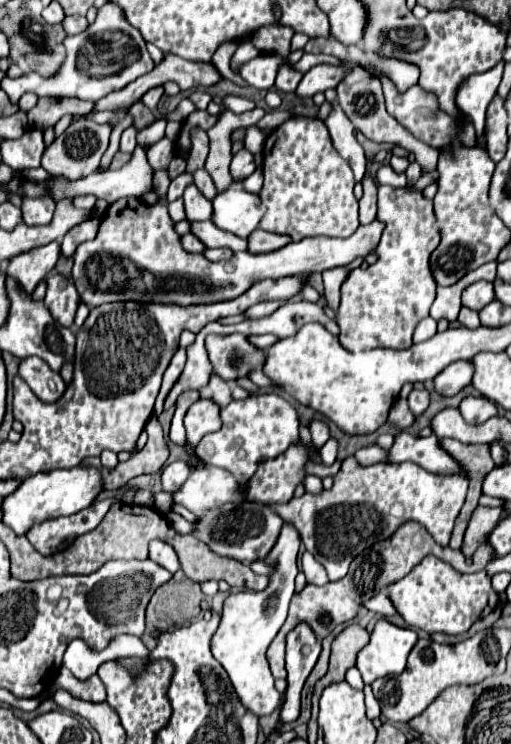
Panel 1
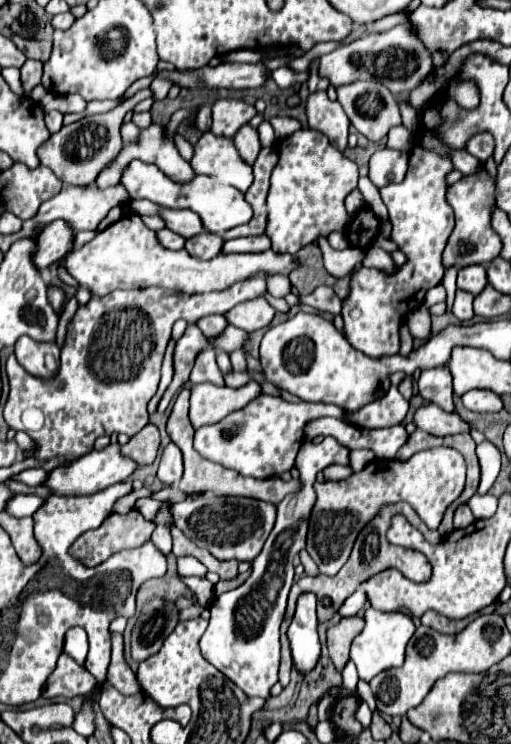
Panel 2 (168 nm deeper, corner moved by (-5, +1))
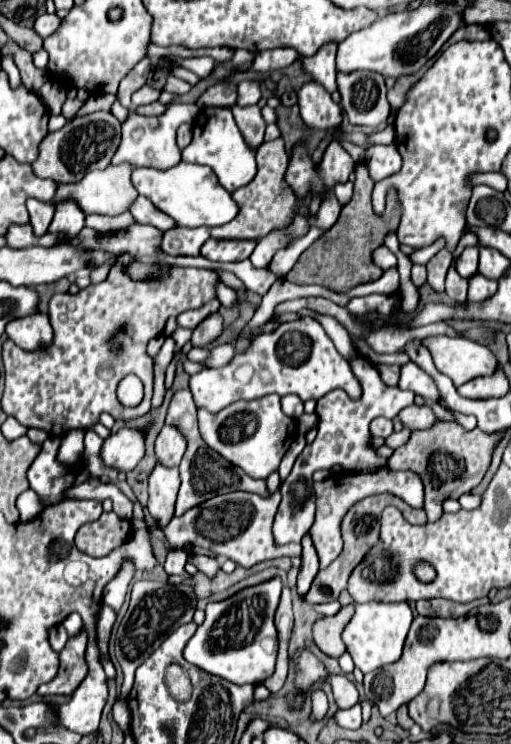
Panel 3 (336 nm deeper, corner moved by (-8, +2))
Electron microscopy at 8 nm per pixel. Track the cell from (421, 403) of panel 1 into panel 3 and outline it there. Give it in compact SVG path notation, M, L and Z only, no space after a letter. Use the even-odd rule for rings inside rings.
M373 364L381 376L381 380L389 386L397 386L399 380L399 366L387 366L387 364Z

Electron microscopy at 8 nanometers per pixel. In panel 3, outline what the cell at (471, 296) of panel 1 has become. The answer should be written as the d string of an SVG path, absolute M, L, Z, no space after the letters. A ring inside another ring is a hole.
M477 246L465 248L463 254L455 260L455 268L463 278L471 278L477 272L477 264L479 264L479 248Z

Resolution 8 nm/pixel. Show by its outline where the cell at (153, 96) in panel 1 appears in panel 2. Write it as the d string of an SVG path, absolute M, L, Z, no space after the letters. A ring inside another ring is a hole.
M156 79L156 81L152 81L152 85L150 85L152 99L154 99L154 101L162 101L162 99L166 99L170 87L172 87L170 81L164 81L164 79Z

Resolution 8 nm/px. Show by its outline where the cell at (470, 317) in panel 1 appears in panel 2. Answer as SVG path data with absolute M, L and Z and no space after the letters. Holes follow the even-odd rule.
M458 289L458 291L456 291L456 301L454 301L452 313L454 313L460 321L470 321L470 319L474 317L472 303L474 303L474 295L470 295L470 293Z

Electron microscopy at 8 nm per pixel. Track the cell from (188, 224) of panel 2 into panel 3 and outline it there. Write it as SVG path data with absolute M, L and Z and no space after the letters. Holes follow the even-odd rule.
M137 196L137 200L129 206L129 214L139 224L149 224L149 226L155 226L161 230L175 228L175 222L167 214L161 214L157 208L153 208L153 204L149 204L149 200L145 196Z

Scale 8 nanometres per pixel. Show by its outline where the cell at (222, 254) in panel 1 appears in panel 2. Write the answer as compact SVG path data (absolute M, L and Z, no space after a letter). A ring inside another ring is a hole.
M202 233L202 235L190 237L186 241L188 253L192 253L198 259L212 259L212 257L220 255L222 245L224 245L224 239L220 235L216 235L216 233Z

